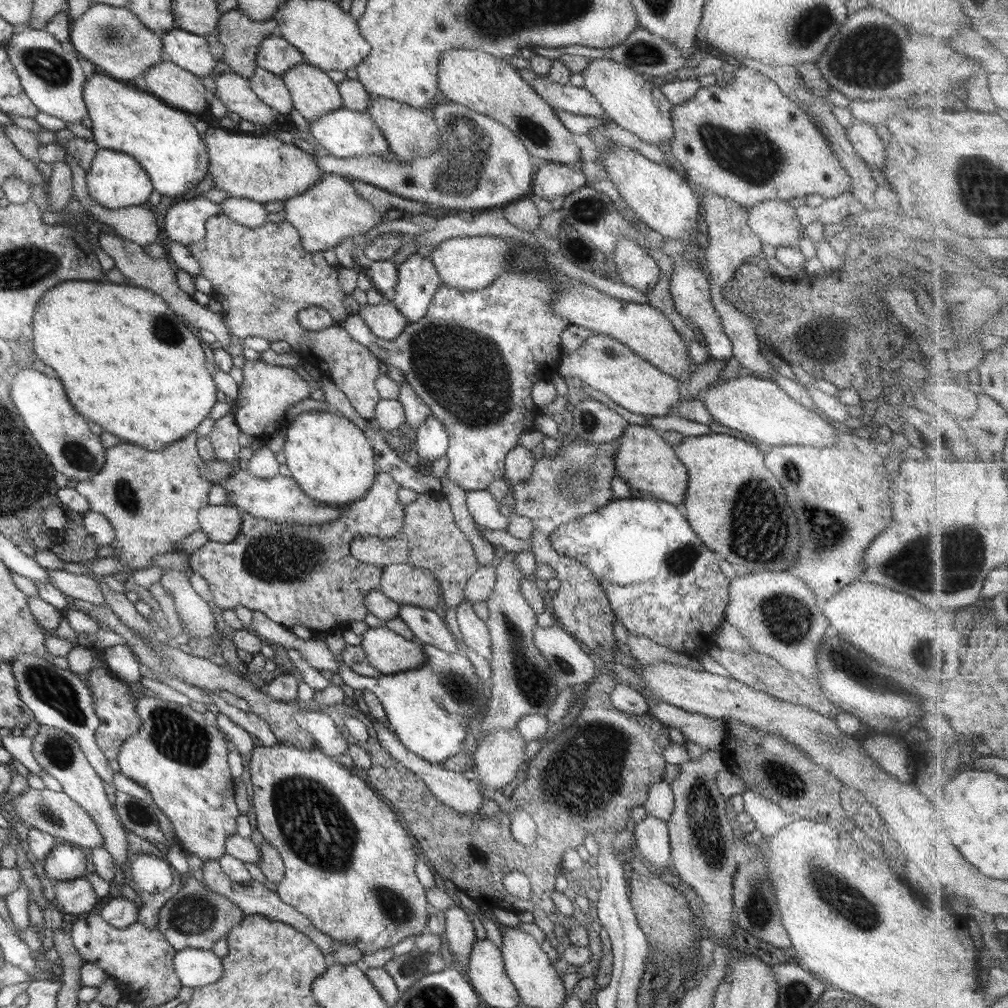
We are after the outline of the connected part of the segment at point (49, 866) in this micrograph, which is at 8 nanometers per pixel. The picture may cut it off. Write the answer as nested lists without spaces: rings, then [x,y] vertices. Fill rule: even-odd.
[[[59,841],[45,858],[45,870],[53,881],[68,881],[86,876],[86,856],[80,847]]]

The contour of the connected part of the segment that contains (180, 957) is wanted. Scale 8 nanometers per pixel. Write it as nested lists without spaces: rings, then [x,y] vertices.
[[[180,950],[175,955],[173,964],[181,984],[192,990],[219,982],[224,975],[222,959],[212,950]]]

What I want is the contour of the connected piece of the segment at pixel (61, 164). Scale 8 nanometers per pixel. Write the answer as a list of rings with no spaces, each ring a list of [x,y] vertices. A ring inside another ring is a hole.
[[[57,161],[51,165],[53,169],[49,180],[47,202],[50,210],[60,212],[62,207],[66,207],[75,196],[73,172],[65,161]]]

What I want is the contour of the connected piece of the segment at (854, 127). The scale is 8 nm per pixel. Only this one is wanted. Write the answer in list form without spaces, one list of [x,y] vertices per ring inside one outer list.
[[[858,121],[847,128],[848,140],[852,143],[856,154],[871,167],[883,167],[887,156],[885,144],[876,132],[875,126],[867,126]]]

